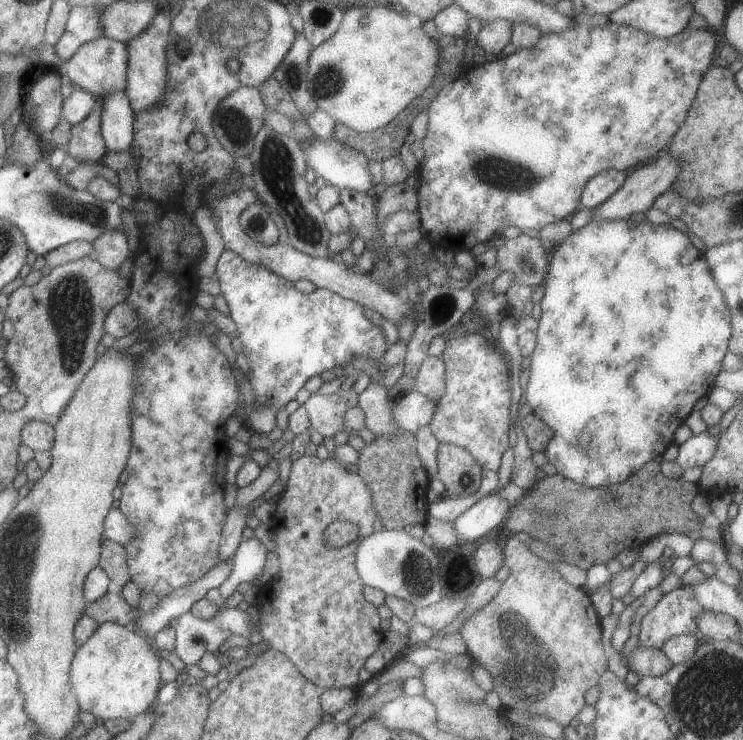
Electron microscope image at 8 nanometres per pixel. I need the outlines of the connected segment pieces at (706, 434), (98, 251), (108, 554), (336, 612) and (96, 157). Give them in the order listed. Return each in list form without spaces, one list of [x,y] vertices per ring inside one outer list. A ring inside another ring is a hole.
[[[708,430],[694,435],[679,446],[677,461],[686,468],[703,468],[716,454],[719,438]]]
[[[108,229],[92,241],[92,258],[111,269],[118,269],[130,256],[130,244],[126,235],[118,229]]]
[[[103,539],[99,566],[105,570],[112,582],[120,586],[130,581],[127,552],[118,541]]]
[[[304,454],[292,463],[288,482],[280,496],[275,517],[270,522],[272,533],[278,540],[276,552],[280,556],[280,572],[258,590],[260,633],[267,648],[283,652],[320,692],[331,688],[358,690],[358,671],[365,666],[366,659],[379,650],[384,637],[384,630],[380,628],[382,618],[377,606],[366,600],[363,593],[365,584],[356,566],[358,540],[382,529],[380,524],[373,524],[372,491],[359,474],[346,470],[334,457],[322,460],[318,455]],[[334,521],[349,521],[358,525],[359,538],[336,550],[324,547],[322,534]]]
[[[96,108],[84,120],[71,126],[68,159],[72,163],[101,161],[107,151],[102,132],[101,110]]]

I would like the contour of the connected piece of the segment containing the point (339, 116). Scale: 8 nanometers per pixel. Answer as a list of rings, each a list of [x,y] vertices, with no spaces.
[[[353,4],[344,14],[338,30],[328,37],[322,44],[313,48],[308,65],[308,88],[316,101],[317,108],[331,114],[338,123],[349,126],[359,133],[367,133],[383,127],[393,118],[396,118],[417,96],[420,96],[428,88],[437,76],[441,48],[437,38],[430,37],[420,26],[412,26],[408,23],[406,13],[396,12],[386,4]]]

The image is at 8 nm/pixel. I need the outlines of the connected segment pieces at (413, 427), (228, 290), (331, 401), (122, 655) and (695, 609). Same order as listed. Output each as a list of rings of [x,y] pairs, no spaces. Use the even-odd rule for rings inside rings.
[[[414,388],[392,408],[393,419],[402,429],[416,433],[422,425],[429,424],[436,405]]]
[[[224,249],[218,259],[215,273],[218,284],[230,309],[230,316],[236,323],[239,338],[243,344],[252,370],[251,387],[260,404],[273,408],[275,413],[282,406],[296,397],[296,393],[309,378],[322,374],[324,370],[333,370],[336,366],[344,367],[354,354],[370,357],[382,363],[386,350],[382,326],[374,325],[366,315],[364,306],[350,299],[318,287],[309,294],[294,287],[294,282],[278,276],[275,272]]]
[[[333,394],[310,395],[305,402],[311,422],[311,429],[316,429],[322,436],[334,437],[344,428],[347,397]]]
[[[114,621],[99,625],[86,644],[76,651],[71,664],[71,687],[79,707],[104,721],[130,721],[136,715],[151,710],[162,687],[160,659],[159,652],[151,640],[134,628]]]
[[[686,583],[667,593],[641,618],[638,646],[662,649],[670,637],[699,631],[695,618],[704,608],[694,598],[689,586]]]

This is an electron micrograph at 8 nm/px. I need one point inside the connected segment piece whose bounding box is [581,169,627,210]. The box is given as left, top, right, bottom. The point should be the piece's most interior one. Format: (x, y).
(600, 187)

